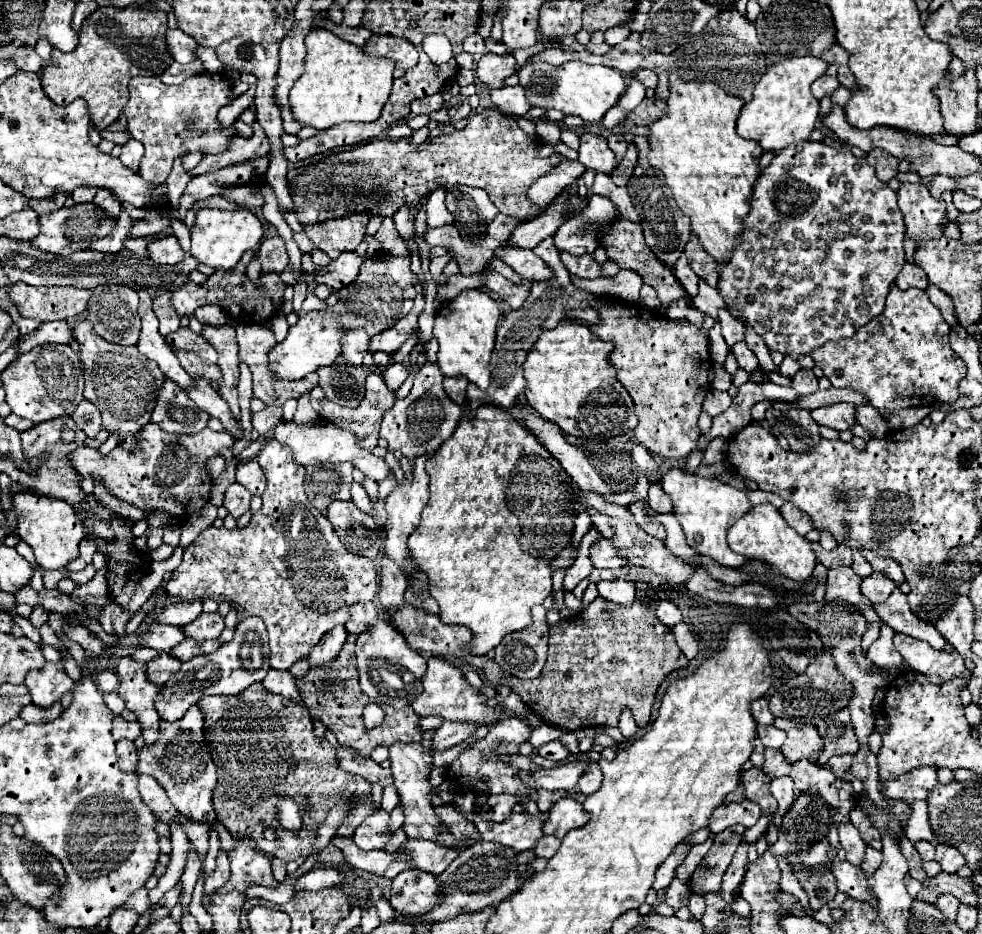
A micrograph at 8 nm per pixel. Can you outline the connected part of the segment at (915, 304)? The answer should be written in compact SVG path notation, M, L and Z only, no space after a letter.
M890 288L884 312L870 320L856 336L840 342L828 342L810 356L824 376L836 388L852 388L868 398L880 414L900 412L936 402L954 402L958 398L958 382L966 376L966 364L954 358L948 342L950 326L920 288Z

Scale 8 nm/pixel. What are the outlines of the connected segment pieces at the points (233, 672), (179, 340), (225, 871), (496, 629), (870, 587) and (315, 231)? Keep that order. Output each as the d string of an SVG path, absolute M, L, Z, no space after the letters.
M246 616L244 620L240 620L236 626L234 640L226 642L214 654L196 656L196 658L184 662L180 672L176 672L176 676L172 676L168 680L168 686L164 684L164 688L160 690L160 694L156 698L156 710L158 710L160 718L168 720L168 722L180 720L184 716L184 712L190 708L190 704L198 702L202 696L208 696L208 694L232 696L232 694L238 694L244 688L248 688L252 682L264 680L264 676L268 674L268 668L270 668L268 645L266 624L258 616Z
M178 328L176 332L172 332L166 338L166 342L182 352L194 352L202 360L216 364L216 350L212 346L208 346L208 340L204 340L202 334L194 334L190 328Z
M224 850L218 852L216 858L216 870L212 872L212 876L204 882L204 898L212 898L212 892L216 892L218 888L222 888L228 882L230 876L230 862L228 862L228 854Z
M466 402L464 416L454 434L426 458L426 472L430 476L430 500L422 510L420 526L408 536L414 566L428 574L432 598L440 604L440 618L446 624L470 628L474 634L474 654L488 654L508 632L530 626L530 608L542 604L552 590L552 570L548 568L552 556L524 552L524 548L520 548L520 532L508 524L508 516L512 516L512 508L508 508L508 484L512 484L512 488L518 486L520 492L530 492L534 504L546 508L564 508L570 496L576 500L578 488L560 462L516 422L508 410L494 404L478 406L476 414L470 418L470 406Z
M872 572L868 578L862 580L862 594L872 602L880 604L886 602L886 598L892 594L896 584L882 572Z
M352 212L352 216L342 216L340 220L328 220L324 224L308 224L304 232L330 258L338 258L340 252L344 250L354 252L358 248L366 232L368 220L370 216L364 216L364 212L358 214Z

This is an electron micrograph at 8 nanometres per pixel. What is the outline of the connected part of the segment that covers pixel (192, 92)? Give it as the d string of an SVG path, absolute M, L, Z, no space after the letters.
M202 72L178 86L168 86L158 76L136 76L132 78L128 92L130 100L124 108L124 116L128 118L130 136L140 140L146 148L140 160L140 174L144 180L156 180L158 184L166 182L176 156L194 150L218 154L226 150L228 140L238 134L236 128L222 130L216 122L216 112L228 104L228 98L232 96L232 84L224 74Z

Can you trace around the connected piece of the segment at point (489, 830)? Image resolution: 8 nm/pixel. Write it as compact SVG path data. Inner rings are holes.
M456 794L454 802L466 814L474 816L474 824L476 824L482 840L500 842L504 846L514 848L516 852L524 852L524 850L534 848L536 840L544 834L542 826L548 820L548 814L550 814L550 812L540 812L538 816L532 816L532 814L526 814L526 812L512 812L504 822L496 824L496 822L482 820L478 816L478 812L474 810L474 800L468 798L468 794Z

